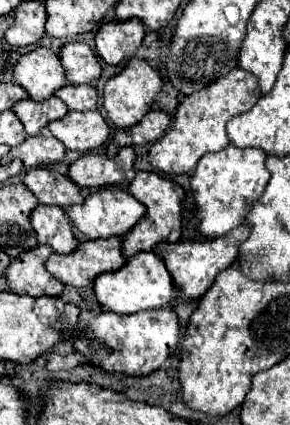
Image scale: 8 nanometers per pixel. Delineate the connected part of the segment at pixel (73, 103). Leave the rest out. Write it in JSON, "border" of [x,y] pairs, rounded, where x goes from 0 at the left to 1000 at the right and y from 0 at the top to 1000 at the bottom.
{"border":[[[221,200],[186,224],[248,261],[310,261],[331,256],[338,242],[338,214],[317,200]]]}

